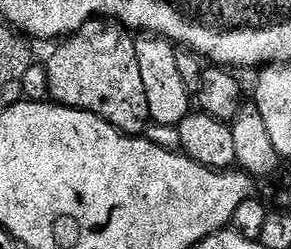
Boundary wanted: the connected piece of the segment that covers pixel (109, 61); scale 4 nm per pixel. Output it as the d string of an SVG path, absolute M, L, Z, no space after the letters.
M93 18L82 25L71 36L61 39L55 45L52 57L46 60L48 69L48 85L46 92L58 104L68 108L77 108L83 112L92 112L116 127L126 136L143 137L152 123L150 105L146 102L146 89L142 82L142 70L138 66L138 54L133 33L119 22L108 18Z

